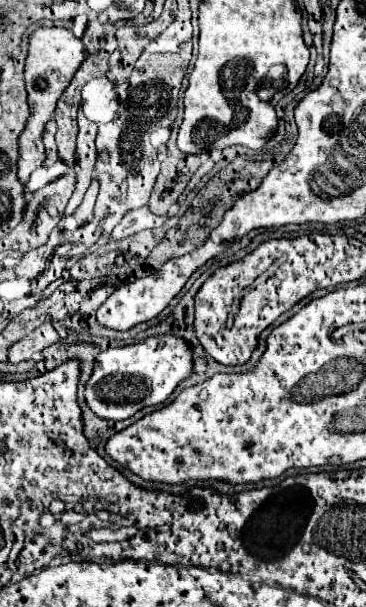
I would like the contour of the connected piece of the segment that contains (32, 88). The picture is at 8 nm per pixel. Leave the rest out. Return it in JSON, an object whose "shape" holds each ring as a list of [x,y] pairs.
{"shape":[[[39,27],[33,31],[31,41],[29,41],[29,55],[25,61],[25,83],[27,83],[27,93],[29,93],[29,109],[31,117],[27,121],[25,131],[19,137],[19,171],[17,177],[21,183],[29,179],[29,175],[43,165],[45,161],[45,147],[41,141],[45,123],[51,119],[59,97],[63,91],[69,87],[71,77],[87,57],[87,49],[81,39],[77,39],[69,29],[63,27]]]}

